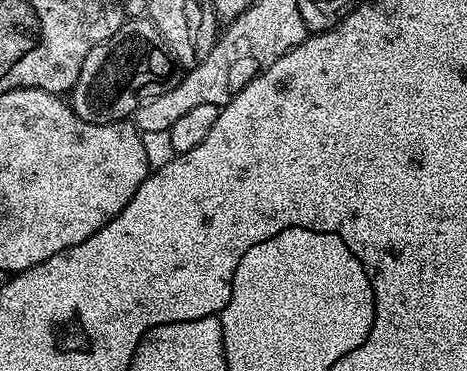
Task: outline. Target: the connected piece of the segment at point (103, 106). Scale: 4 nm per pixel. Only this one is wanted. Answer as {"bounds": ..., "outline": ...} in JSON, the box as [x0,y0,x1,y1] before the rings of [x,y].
{"bounds":[71,19,179,125],"outline":[[[129,19],[111,39],[99,43],[87,55],[83,71],[71,91],[71,108],[79,119],[102,125],[132,118],[133,112],[147,99],[171,91],[179,80],[179,66],[155,23],[148,19]]]}

